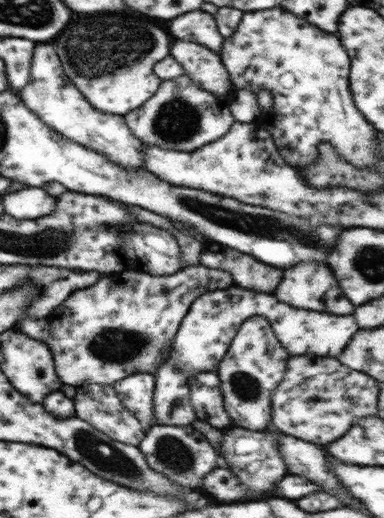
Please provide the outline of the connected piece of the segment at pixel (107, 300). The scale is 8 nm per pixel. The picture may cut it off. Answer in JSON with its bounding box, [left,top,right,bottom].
[46,265,233,385]

